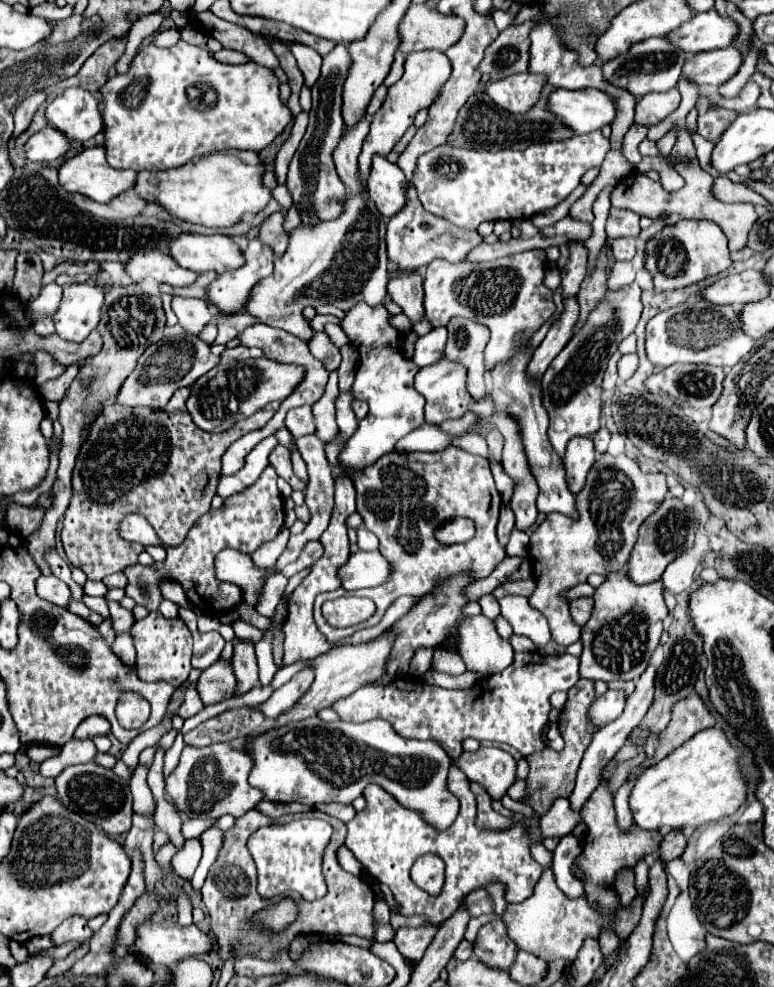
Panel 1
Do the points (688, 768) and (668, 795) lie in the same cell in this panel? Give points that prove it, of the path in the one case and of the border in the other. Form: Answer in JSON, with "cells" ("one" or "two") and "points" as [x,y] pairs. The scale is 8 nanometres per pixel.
{"cells":"one","points":[[680,782]]}

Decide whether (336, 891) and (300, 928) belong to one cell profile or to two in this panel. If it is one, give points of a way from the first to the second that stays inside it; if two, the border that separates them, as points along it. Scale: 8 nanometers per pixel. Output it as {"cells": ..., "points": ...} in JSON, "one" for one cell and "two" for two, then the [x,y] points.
{"cells":"one","points":[[313,914]]}

